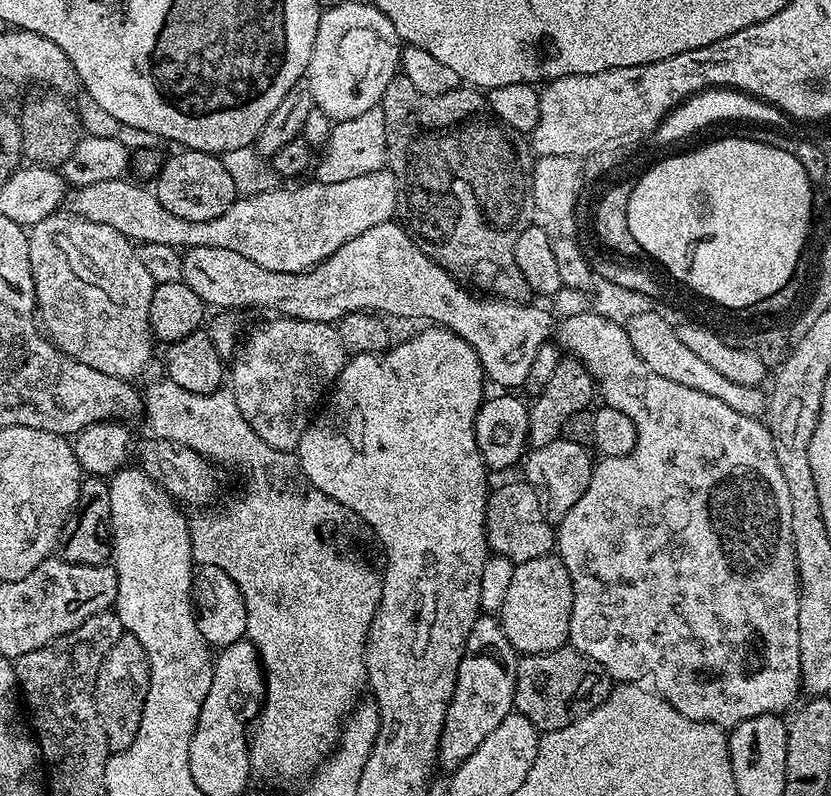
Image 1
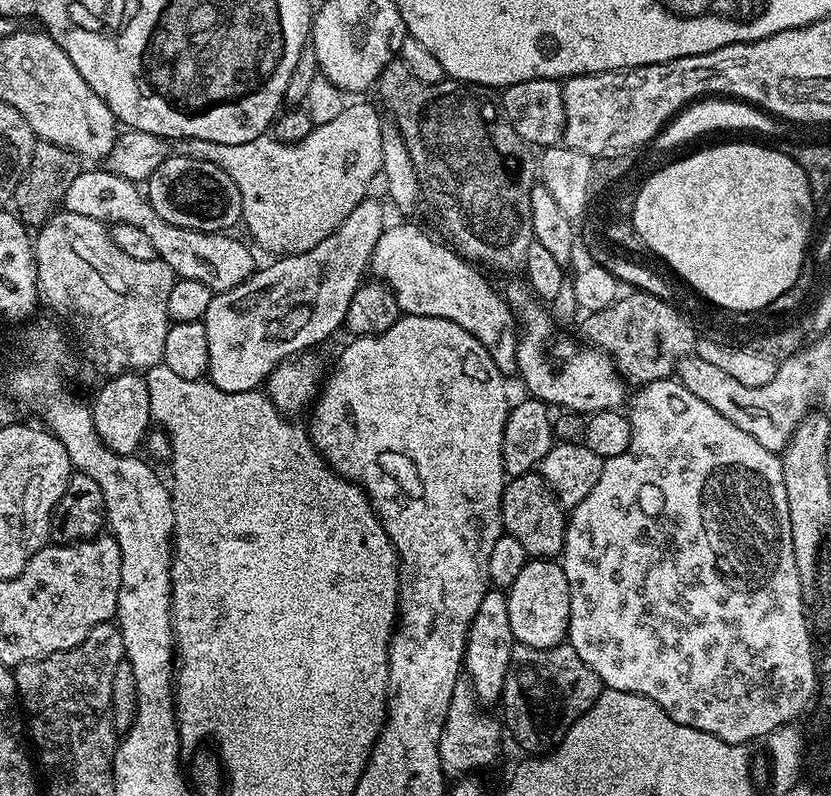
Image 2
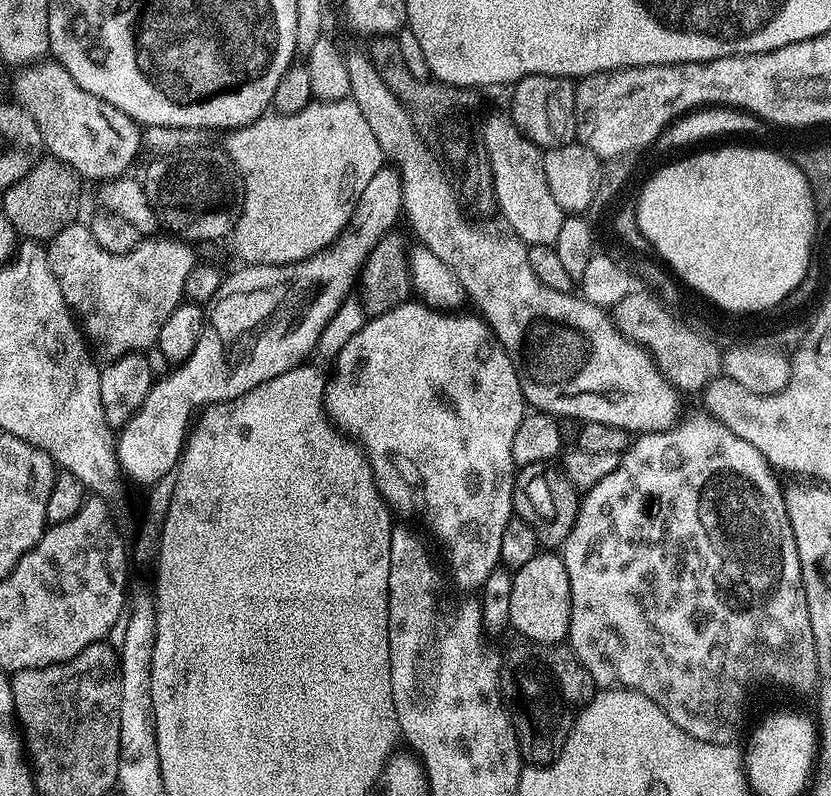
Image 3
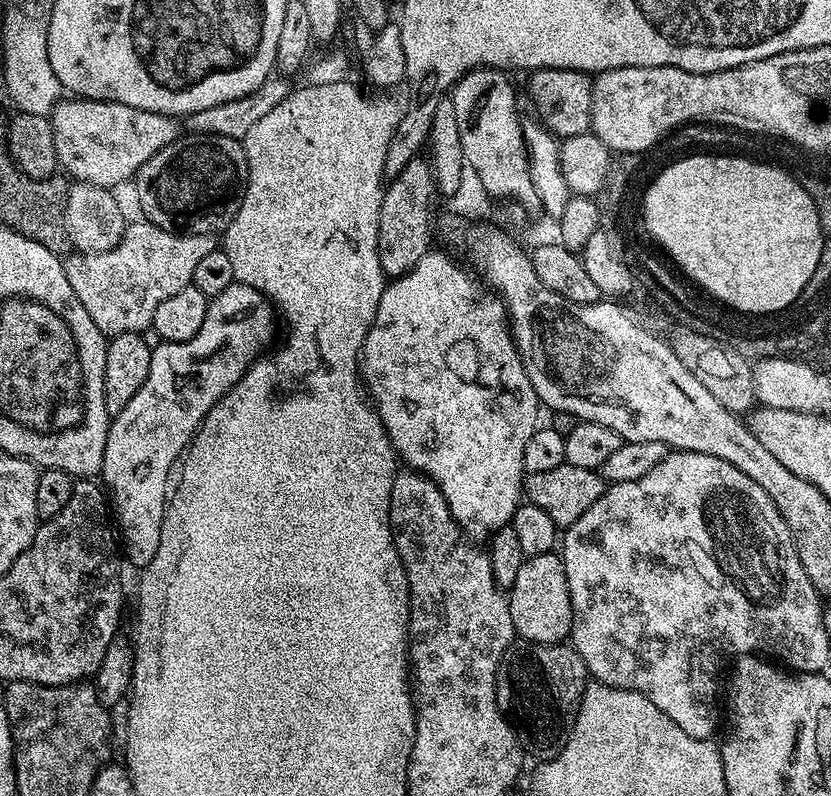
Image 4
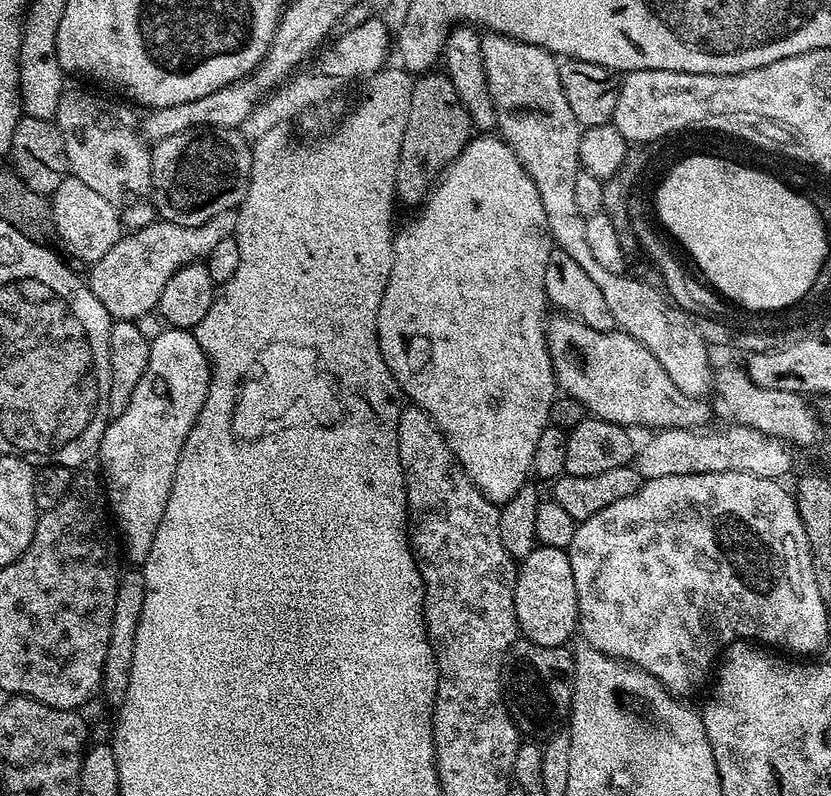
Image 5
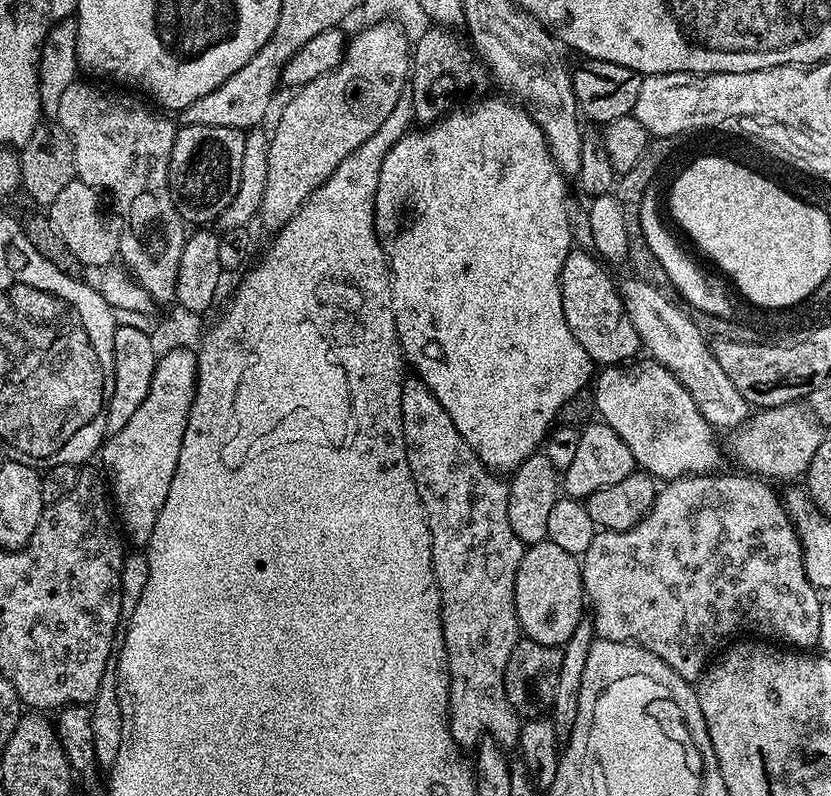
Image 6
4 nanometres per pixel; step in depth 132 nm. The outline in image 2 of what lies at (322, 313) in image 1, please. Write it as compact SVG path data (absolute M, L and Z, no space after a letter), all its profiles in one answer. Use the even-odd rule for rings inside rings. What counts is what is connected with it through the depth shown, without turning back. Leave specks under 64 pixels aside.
M96 166L93 172L81 170L73 184L65 192L62 204L74 214L94 218L105 225L129 224L138 226L150 237L157 257L174 270L179 279L194 278L194 282L203 282L210 286L212 293L225 292L250 278L258 267L258 261L252 257L253 249L243 244L238 237L228 232L199 232L182 226L167 224L150 206L147 195L141 185L134 180L127 180L118 174ZM416 224L385 227L372 251L370 272L388 285L401 313L409 316L446 318L474 334L494 358L494 366L505 374L516 372L516 313L507 299L492 289L474 264L457 254L447 243L427 236Z

